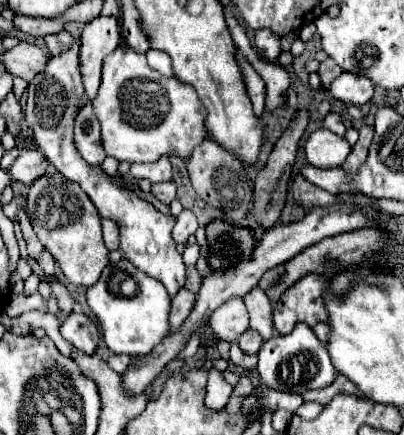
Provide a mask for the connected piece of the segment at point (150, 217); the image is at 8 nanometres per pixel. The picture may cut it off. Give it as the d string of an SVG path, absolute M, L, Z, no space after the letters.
M72 46L60 56L50 58L46 68L40 74L36 74L34 80L28 84L28 100L24 108L26 126L34 132L36 144L40 152L48 158L48 162L68 180L78 182L82 186L82 190L90 196L102 218L110 218L118 224L120 230L118 250L122 252L122 258L132 262L148 276L158 278L164 284L166 292L174 296L186 284L186 266L182 254L176 250L176 242L172 240L174 218L158 212L148 200L142 200L136 192L126 188L118 176L108 176L100 166L92 166L78 156L72 132L76 114L82 108L82 96L84 96L84 86L80 76L78 48Z

